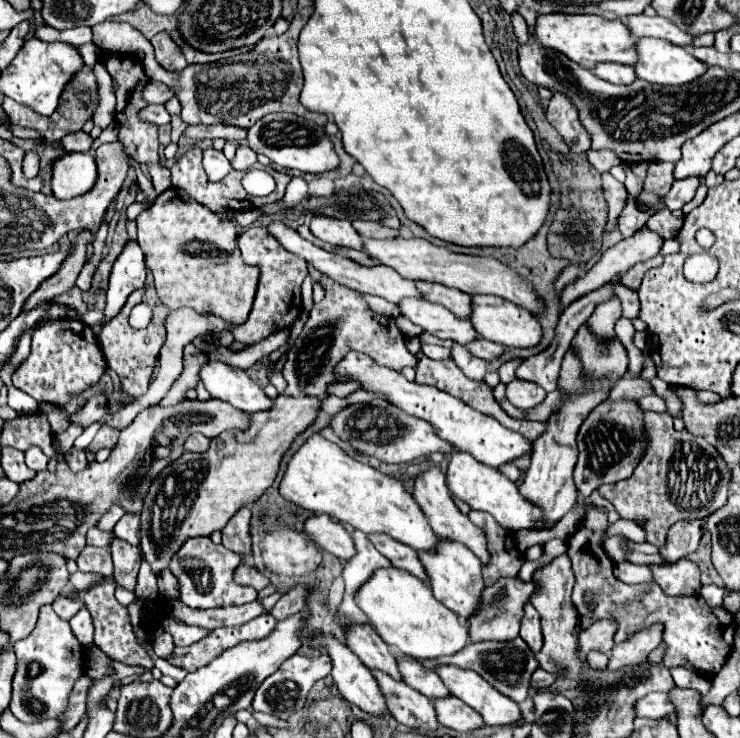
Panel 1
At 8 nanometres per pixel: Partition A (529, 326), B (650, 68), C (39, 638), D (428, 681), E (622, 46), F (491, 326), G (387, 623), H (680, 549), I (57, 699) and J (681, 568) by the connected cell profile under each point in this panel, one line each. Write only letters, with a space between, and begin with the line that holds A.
A F
B
C I
D
E
G
H
J

